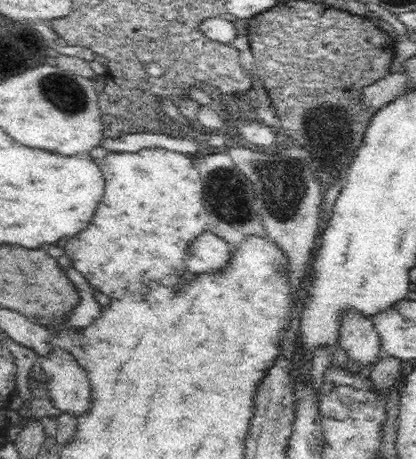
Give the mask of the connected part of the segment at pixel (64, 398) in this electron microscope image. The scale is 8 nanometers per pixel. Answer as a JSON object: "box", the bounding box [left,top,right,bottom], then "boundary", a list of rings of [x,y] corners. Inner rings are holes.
{"box":[42,347,93,420],"boundary":[[[56,347],[54,353],[42,361],[42,369],[48,380],[49,398],[61,415],[79,420],[89,414],[93,406],[91,384],[69,351]]]}

